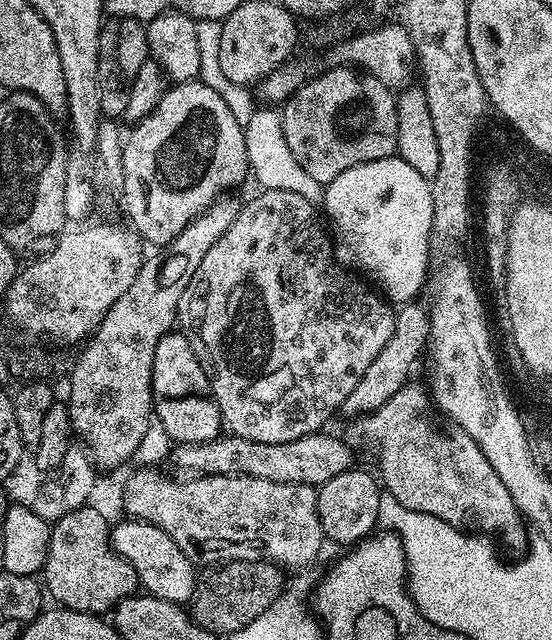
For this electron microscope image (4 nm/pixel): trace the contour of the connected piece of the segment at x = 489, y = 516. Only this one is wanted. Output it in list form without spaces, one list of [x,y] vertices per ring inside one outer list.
[[[414,385],[403,386],[402,390],[396,392],[396,396],[392,396],[392,400],[384,403],[379,410],[371,410],[369,414],[361,415],[357,420],[351,421],[354,423],[350,426],[349,441],[354,443],[361,438],[374,438],[375,444],[378,445],[377,473],[380,475],[381,485],[385,493],[400,500],[404,508],[436,516],[449,526],[454,526],[463,532],[481,532],[486,536],[502,534],[503,540],[512,549],[521,551],[528,538],[527,527],[508,488],[504,488],[504,480],[496,476],[484,452],[480,452],[480,448],[463,430],[455,429],[454,434],[445,434],[444,431],[438,430],[437,424],[430,419],[430,414],[426,411],[432,406],[431,395],[423,387],[422,391],[420,387]]]

